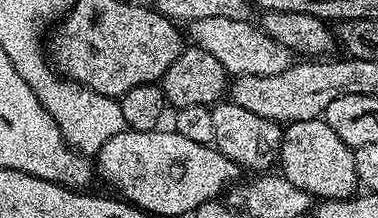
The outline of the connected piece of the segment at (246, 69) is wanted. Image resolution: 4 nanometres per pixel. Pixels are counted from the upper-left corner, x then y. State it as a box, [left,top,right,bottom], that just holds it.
[187,19,294,77]

